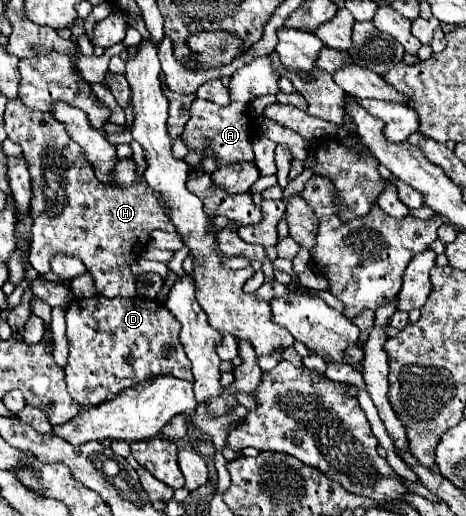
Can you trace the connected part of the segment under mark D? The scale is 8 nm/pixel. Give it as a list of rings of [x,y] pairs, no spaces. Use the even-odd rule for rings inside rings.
[[[96,295],[96,297],[90,297],[90,299],[74,299],[74,301],[66,307],[66,337],[68,337],[68,351],[70,351],[70,353],[68,353],[68,363],[66,363],[64,371],[66,371],[68,393],[72,395],[72,399],[78,401],[80,407],[90,409],[90,407],[96,407],[96,405],[100,405],[100,403],[104,403],[104,401],[114,399],[118,393],[122,393],[122,391],[126,391],[126,389],[134,389],[134,387],[140,385],[140,383],[148,383],[148,381],[152,381],[152,379],[158,377],[158,375],[172,375],[172,377],[180,377],[180,379],[192,381],[192,377],[190,377],[190,361],[188,361],[188,357],[186,357],[184,349],[182,349],[182,343],[180,343],[180,339],[178,339],[180,327],[182,327],[182,325],[180,325],[178,319],[166,309],[166,305],[160,303],[160,301],[156,301],[156,299],[142,299],[142,297],[134,297],[134,299],[132,299],[132,297],[128,297],[128,299],[124,299],[124,297],[114,297],[114,299],[108,299],[108,297],[102,297],[102,295]]]

